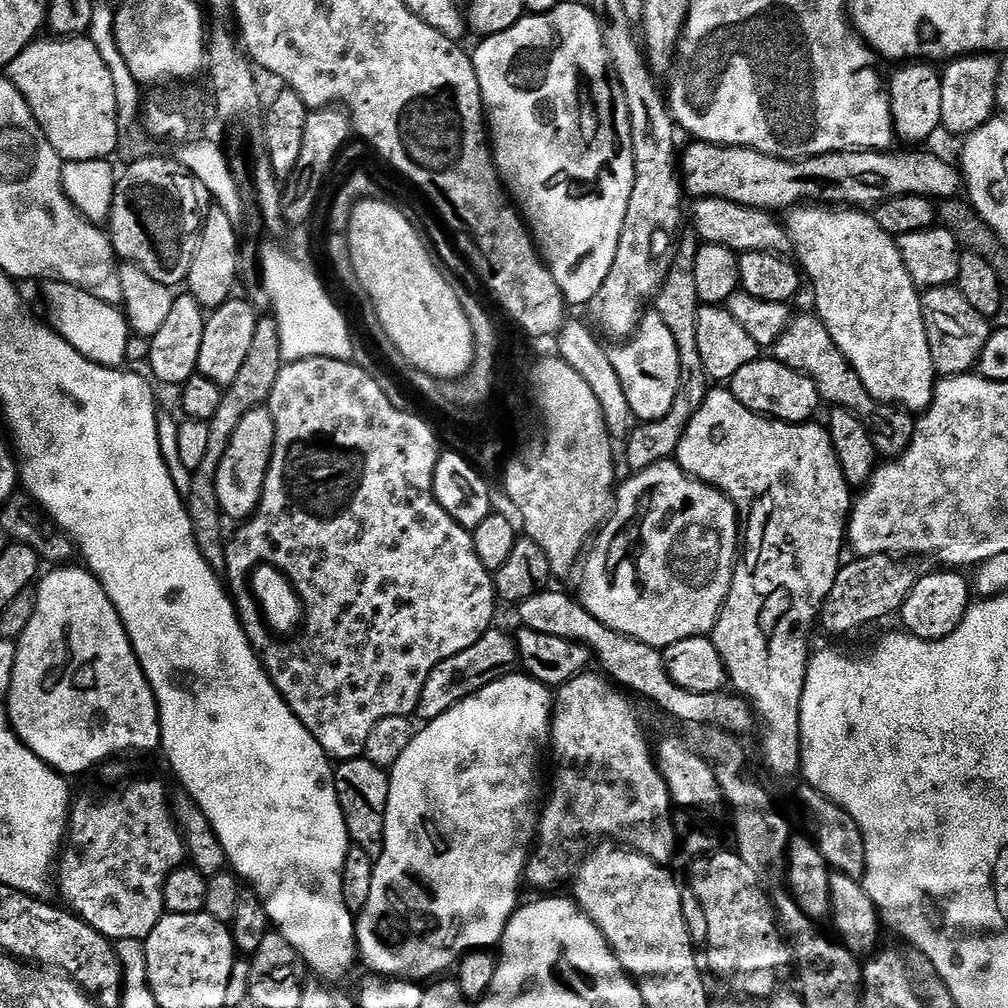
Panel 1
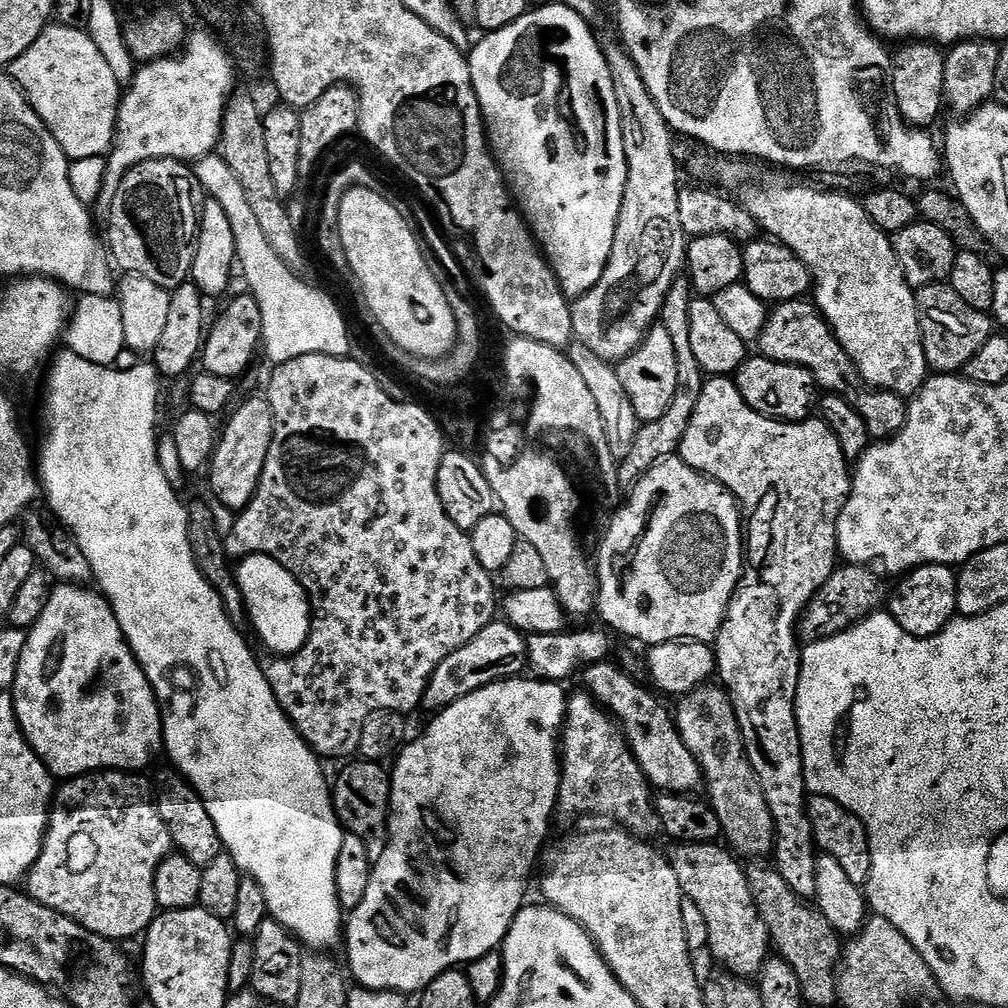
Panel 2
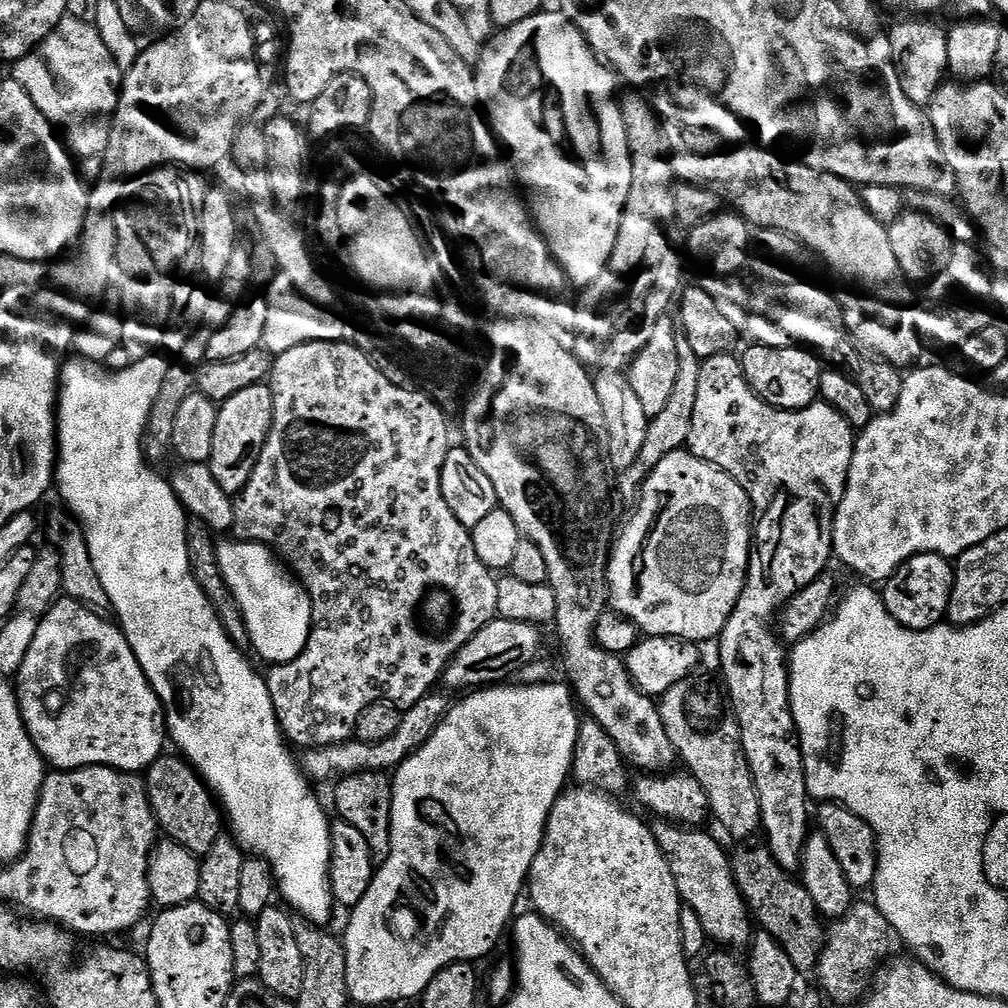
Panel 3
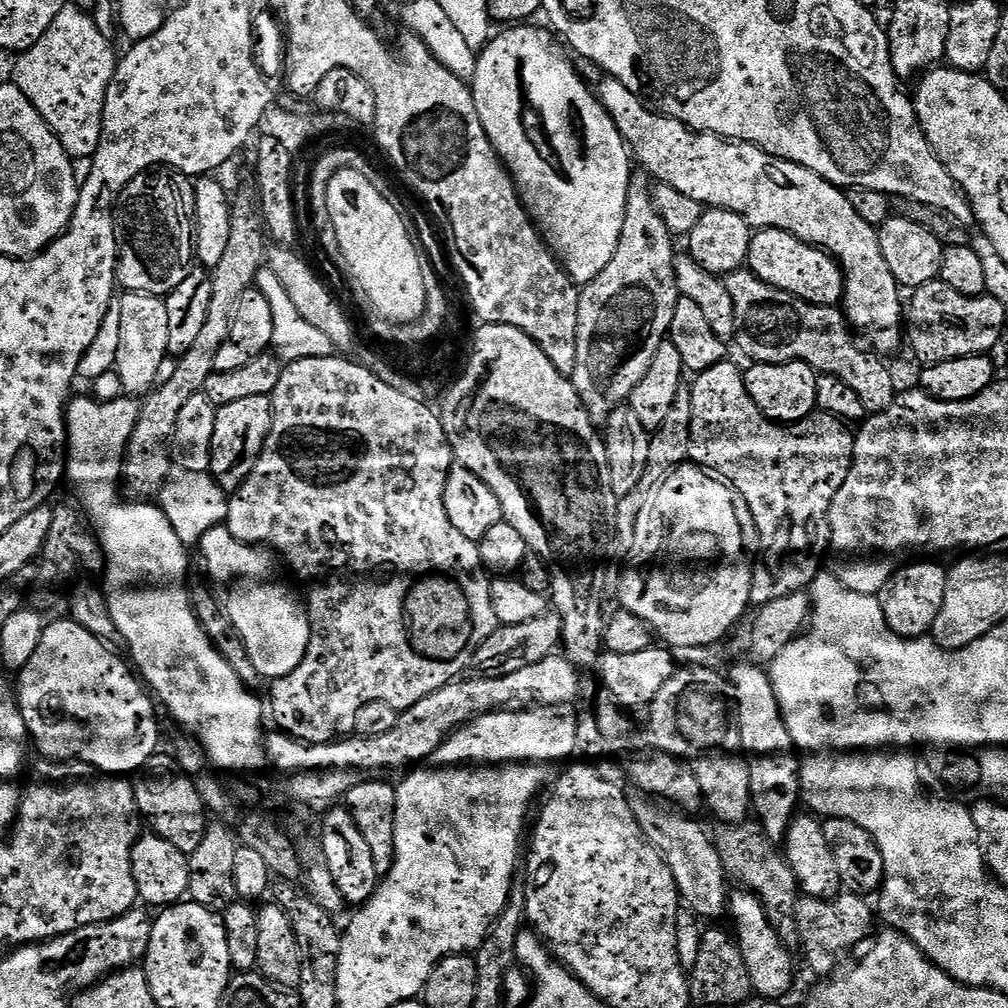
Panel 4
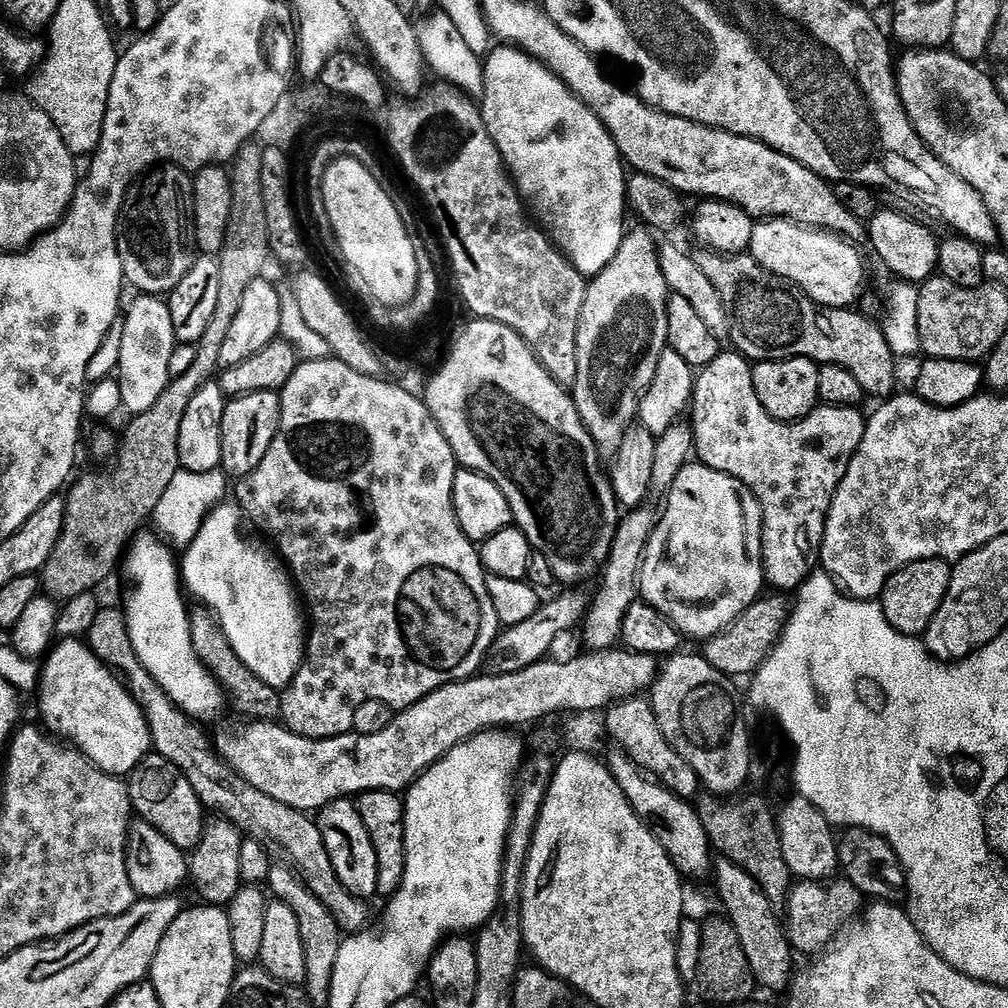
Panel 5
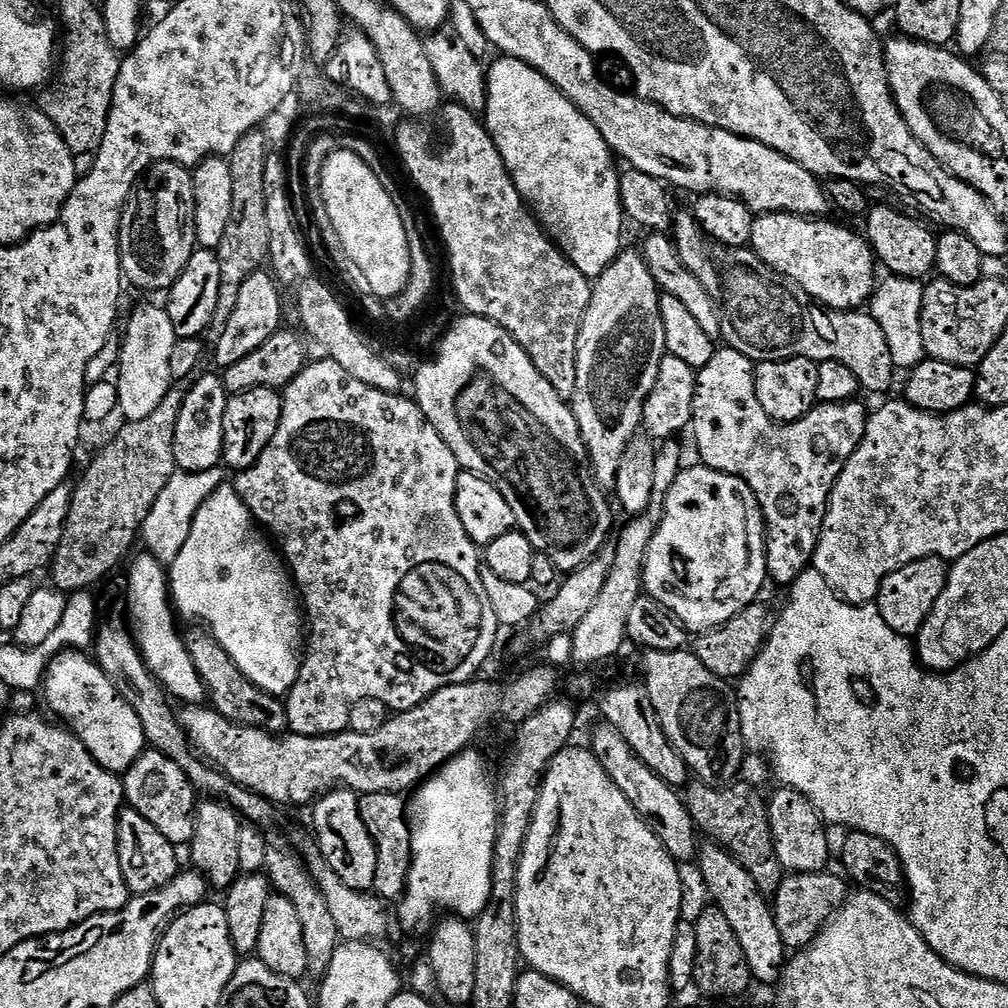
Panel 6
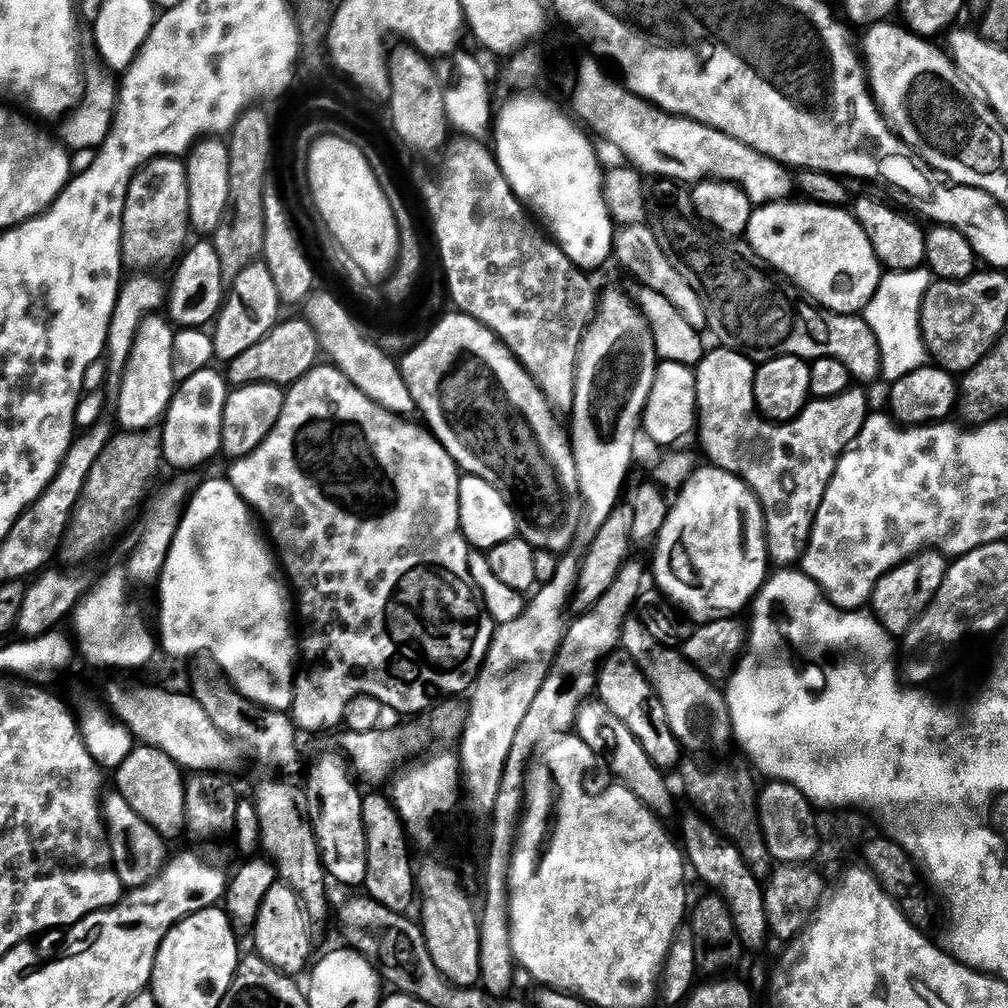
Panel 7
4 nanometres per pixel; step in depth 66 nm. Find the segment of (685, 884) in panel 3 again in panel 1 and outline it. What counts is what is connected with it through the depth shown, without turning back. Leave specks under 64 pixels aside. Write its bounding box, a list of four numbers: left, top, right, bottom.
[690,850,792,998]

